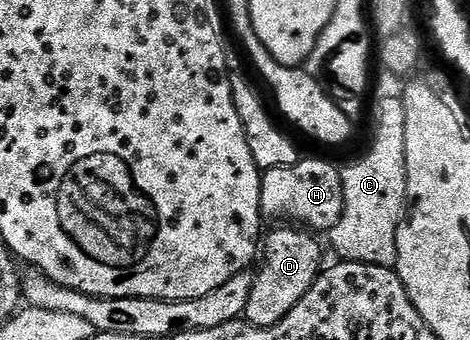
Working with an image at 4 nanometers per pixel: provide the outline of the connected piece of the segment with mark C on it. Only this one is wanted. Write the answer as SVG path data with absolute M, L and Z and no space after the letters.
M400 96L381 97L373 105L373 146L358 161L340 166L343 179L343 215L339 223L330 229L327 240L333 244L336 255L343 261L371 263L372 265L397 264L397 228L407 213L407 167L405 166L405 136L407 135L407 115L405 103Z

